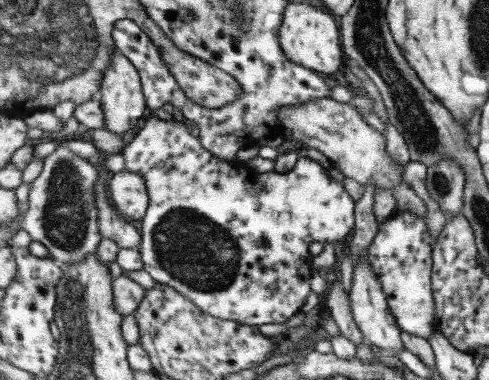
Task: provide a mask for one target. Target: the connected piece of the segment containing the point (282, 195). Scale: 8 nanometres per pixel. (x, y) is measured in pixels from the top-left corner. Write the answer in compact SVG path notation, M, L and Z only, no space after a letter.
M155 116L147 120L131 143L125 146L122 154L126 160L125 171L140 174L145 178L149 189L149 209L145 218L138 223L142 234L140 252L145 264L144 269L152 274L153 279L158 283L174 287L180 294L201 306L204 311L224 320L260 326L260 324L285 324L293 316L301 314L300 310L306 304L306 298L312 290L312 288L300 286L300 284L310 284L310 280L312 280L312 260L308 260L308 258L312 258L310 244L314 240L322 240L323 244L328 242L334 244L335 241L341 241L344 236L348 236L352 230L355 230L357 215L354 214L354 206L356 206L356 202L352 200L352 196L328 174L328 170L320 162L304 155L292 172L286 172L286 174L278 174L275 171L257 173L256 170L248 168L245 164L237 161L224 161L211 154L206 147L202 146L198 137L190 134L190 130L182 122L159 120Z

